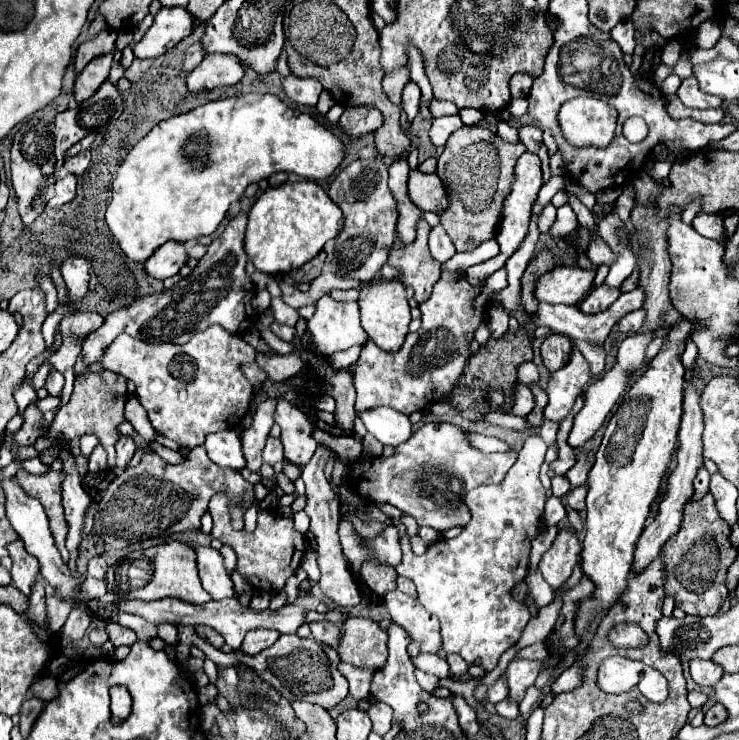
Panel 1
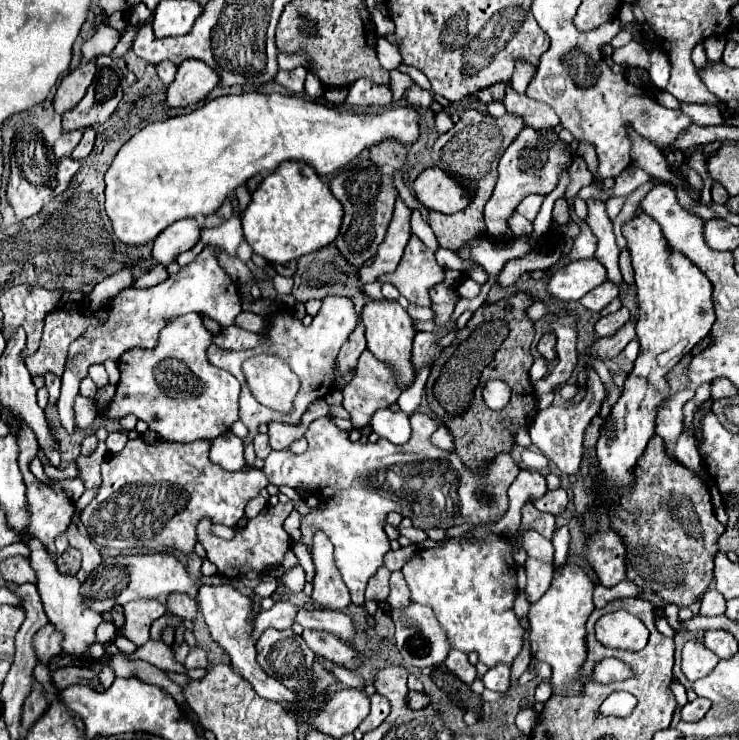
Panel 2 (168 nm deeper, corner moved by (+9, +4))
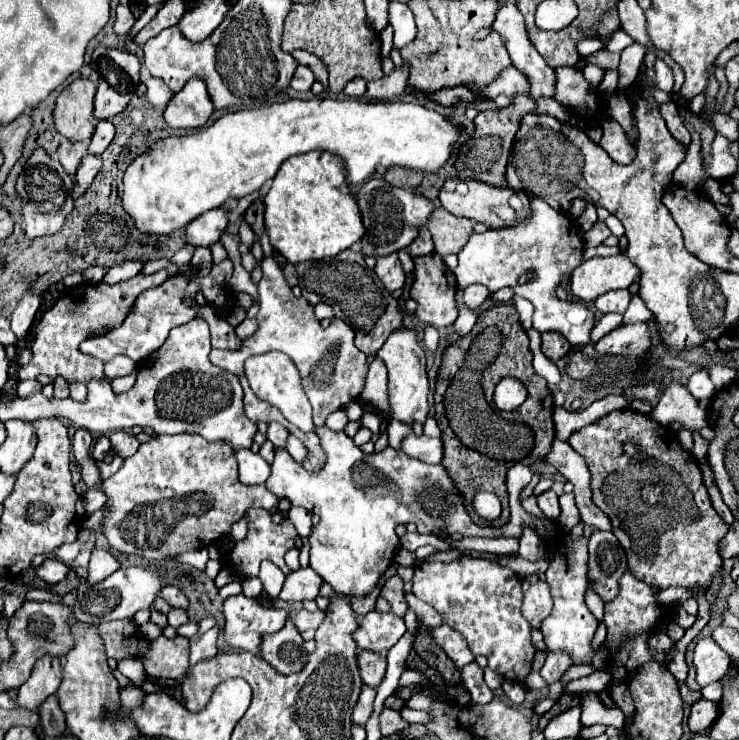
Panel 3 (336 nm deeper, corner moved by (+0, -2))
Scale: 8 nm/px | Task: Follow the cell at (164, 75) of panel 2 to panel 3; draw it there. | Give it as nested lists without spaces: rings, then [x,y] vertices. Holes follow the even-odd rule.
[[[151,76],[151,78],[147,78],[145,86],[147,86],[147,98],[153,106],[163,106],[165,108],[169,104],[173,92],[169,92],[169,86],[165,86],[165,82]]]

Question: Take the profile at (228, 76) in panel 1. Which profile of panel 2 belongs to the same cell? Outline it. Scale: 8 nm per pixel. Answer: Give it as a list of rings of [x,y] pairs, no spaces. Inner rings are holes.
[[[184,60],[178,66],[174,82],[166,90],[166,104],[170,108],[186,108],[204,100],[212,88],[218,86],[218,76],[204,62]]]

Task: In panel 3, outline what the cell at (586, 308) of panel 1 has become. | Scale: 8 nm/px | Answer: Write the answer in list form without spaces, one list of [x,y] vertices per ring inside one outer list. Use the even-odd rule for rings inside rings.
[[[611,290],[611,292],[605,292],[601,294],[597,300],[595,300],[595,308],[603,314],[609,314],[609,312],[625,312],[627,306],[629,306],[629,290]]]

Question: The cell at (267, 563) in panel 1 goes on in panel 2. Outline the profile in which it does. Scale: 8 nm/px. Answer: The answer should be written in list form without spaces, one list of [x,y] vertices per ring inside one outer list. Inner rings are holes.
[[[278,502],[278,506],[266,506],[256,518],[248,520],[244,528],[236,532],[232,540],[222,540],[214,534],[210,534],[210,520],[202,520],[198,524],[198,538],[202,546],[208,552],[208,560],[218,566],[220,574],[226,578],[242,578],[246,572],[264,572],[268,566],[280,564],[286,550],[290,550],[290,536],[284,532],[282,522],[292,512],[292,502]]]

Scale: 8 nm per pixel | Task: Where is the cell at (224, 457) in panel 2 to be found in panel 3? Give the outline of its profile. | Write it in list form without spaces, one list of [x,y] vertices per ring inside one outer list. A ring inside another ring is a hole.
[[[243,448],[235,452],[239,464],[239,480],[243,484],[263,484],[269,478],[269,464],[255,452]]]

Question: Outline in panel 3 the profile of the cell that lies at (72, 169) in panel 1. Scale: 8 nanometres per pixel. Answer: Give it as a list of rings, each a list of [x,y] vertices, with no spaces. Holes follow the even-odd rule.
[[[101,120],[97,122],[97,128],[95,128],[95,134],[91,138],[91,144],[89,144],[89,154],[103,154],[105,148],[111,144],[113,140],[113,134],[115,134],[115,128],[109,120]]]

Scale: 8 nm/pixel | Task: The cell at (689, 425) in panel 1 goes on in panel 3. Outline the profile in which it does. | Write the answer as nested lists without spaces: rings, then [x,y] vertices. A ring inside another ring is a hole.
[[[595,530],[589,538],[589,576],[603,602],[609,602],[619,594],[619,580],[625,572],[627,556],[613,532]]]

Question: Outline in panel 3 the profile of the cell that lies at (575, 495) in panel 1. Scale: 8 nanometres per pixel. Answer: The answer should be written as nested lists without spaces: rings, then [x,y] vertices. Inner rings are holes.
[[[547,490],[543,492],[541,496],[537,496],[537,502],[539,502],[539,508],[543,510],[543,514],[551,520],[557,520],[561,508],[559,508],[559,500],[557,500],[557,494],[553,490]]]

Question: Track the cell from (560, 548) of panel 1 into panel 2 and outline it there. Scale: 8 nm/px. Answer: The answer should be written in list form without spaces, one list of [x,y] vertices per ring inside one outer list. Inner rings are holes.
[[[528,558],[526,560],[526,576],[528,576],[528,580],[526,580],[524,594],[526,594],[526,600],[530,604],[534,604],[550,588],[550,582],[554,576],[554,566],[534,560],[534,558]]]

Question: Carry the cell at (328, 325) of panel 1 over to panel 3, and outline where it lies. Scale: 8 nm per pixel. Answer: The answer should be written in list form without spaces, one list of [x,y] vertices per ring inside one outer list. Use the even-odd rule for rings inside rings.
[[[263,258],[261,262],[261,270],[263,270],[263,278],[259,282],[259,314],[257,314],[257,322],[259,322],[259,330],[243,340],[241,350],[211,350],[209,358],[215,366],[225,368],[227,372],[235,374],[245,390],[245,414],[251,422],[279,422],[283,424],[293,436],[301,438],[305,442],[305,446],[309,448],[309,456],[303,462],[303,466],[307,470],[319,470],[325,464],[325,454],[321,452],[319,446],[319,438],[309,432],[301,432],[297,426],[289,424],[283,414],[273,408],[271,404],[259,400],[253,390],[247,384],[245,372],[243,372],[243,364],[249,356],[257,356],[257,354],[265,354],[271,350],[279,350],[285,352],[289,358],[297,358],[297,368],[301,370],[301,378],[303,378],[303,388],[309,396],[309,402],[313,406],[313,422],[315,426],[323,426],[325,418],[339,410],[345,408],[349,402],[353,402],[363,388],[365,382],[365,374],[367,374],[367,356],[355,348],[353,344],[353,328],[349,324],[345,324],[341,318],[333,318],[331,324],[327,328],[319,326],[319,320],[315,318],[314,307],[303,297],[295,298],[289,284],[285,282],[285,276],[279,268],[279,264],[273,258]]]

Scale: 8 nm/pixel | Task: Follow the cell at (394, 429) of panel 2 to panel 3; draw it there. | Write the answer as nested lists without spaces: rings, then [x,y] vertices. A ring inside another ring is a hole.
[[[409,432],[403,442],[401,442],[401,450],[411,456],[411,458],[417,458],[421,462],[427,462],[427,464],[439,464],[441,458],[443,458],[443,442],[441,438],[429,438],[425,434],[415,434],[415,432]]]

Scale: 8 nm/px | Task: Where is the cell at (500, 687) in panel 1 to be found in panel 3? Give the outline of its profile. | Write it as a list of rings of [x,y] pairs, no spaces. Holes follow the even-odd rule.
[[[505,680],[501,688],[503,688],[503,692],[507,694],[507,698],[509,698],[513,704],[523,704],[523,700],[525,700],[525,690],[523,690],[521,684],[511,682],[511,680]]]

